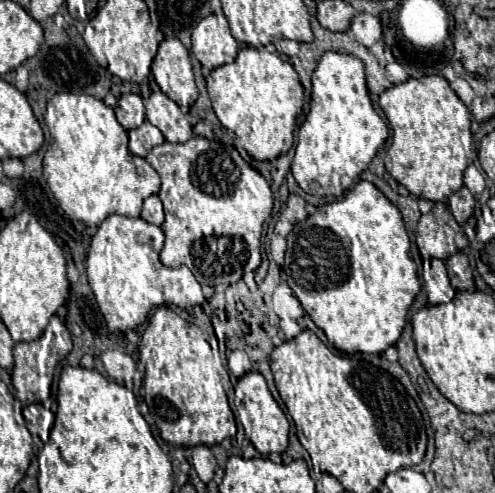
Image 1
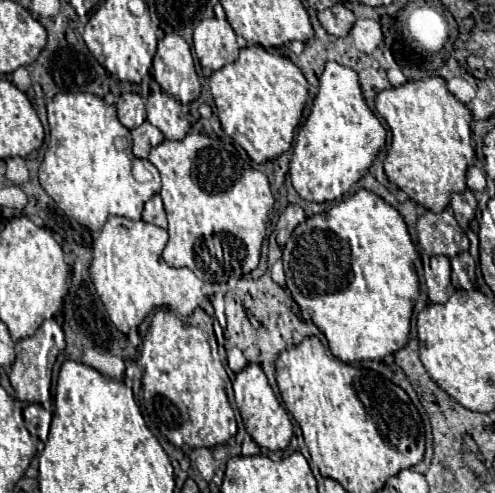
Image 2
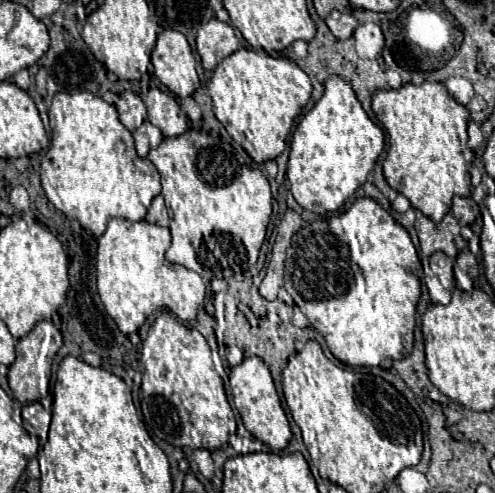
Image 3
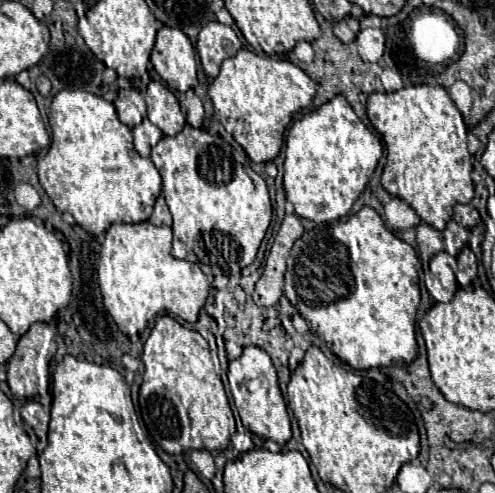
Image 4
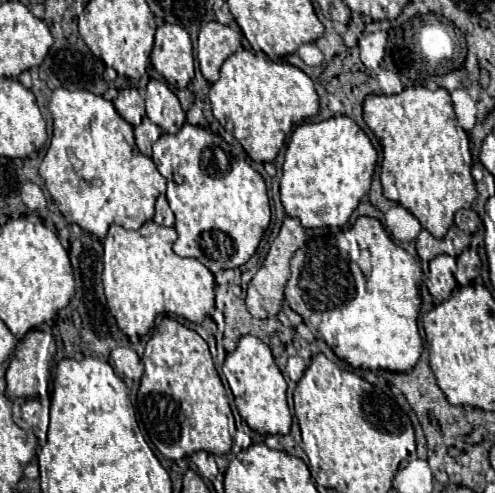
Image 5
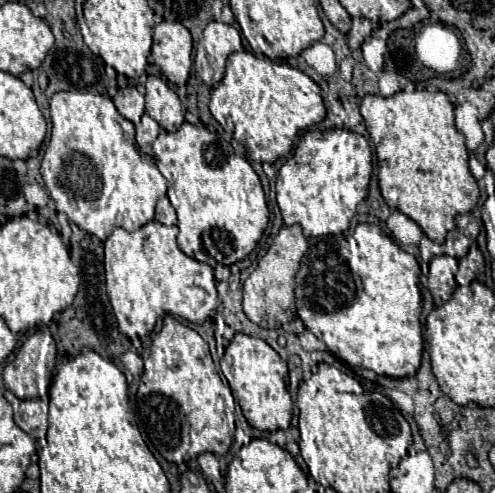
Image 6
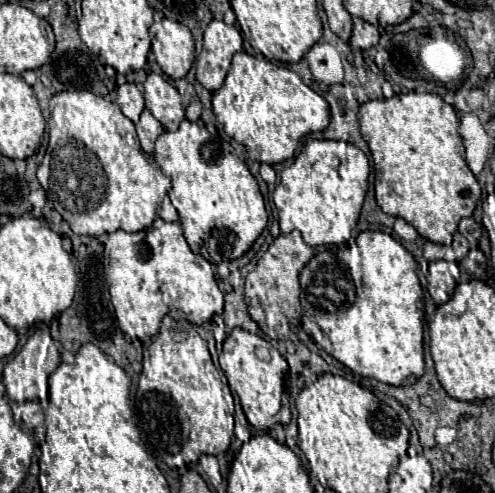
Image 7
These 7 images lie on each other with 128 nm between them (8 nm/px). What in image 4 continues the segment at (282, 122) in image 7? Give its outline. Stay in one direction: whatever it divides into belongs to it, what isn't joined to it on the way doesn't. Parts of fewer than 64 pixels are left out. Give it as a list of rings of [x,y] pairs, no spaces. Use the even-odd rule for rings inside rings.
[[[242,48],[236,56],[220,66],[220,74],[212,80],[208,90],[214,114],[220,124],[246,150],[252,162],[270,162],[280,154],[284,132],[294,114],[308,108],[314,94],[314,80],[287,59],[260,56]]]

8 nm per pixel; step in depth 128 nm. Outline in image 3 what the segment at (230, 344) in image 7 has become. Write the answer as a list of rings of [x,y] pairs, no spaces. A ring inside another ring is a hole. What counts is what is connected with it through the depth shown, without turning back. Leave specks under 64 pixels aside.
[[[256,356],[244,358],[244,362],[234,366],[230,372],[230,388],[232,388],[234,406],[238,408],[246,430],[274,450],[286,448],[290,438],[292,438],[292,432],[290,432],[290,424],[288,424],[286,412],[280,404],[280,398],[278,398],[278,392],[274,388],[268,366]]]

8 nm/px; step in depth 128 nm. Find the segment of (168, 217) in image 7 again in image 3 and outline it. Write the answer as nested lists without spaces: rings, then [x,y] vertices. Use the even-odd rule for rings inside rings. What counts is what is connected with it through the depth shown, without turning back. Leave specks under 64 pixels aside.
[[[156,196],[152,200],[152,204],[148,208],[148,214],[146,214],[146,222],[158,224],[158,226],[168,226],[168,212],[166,212],[162,196]]]

